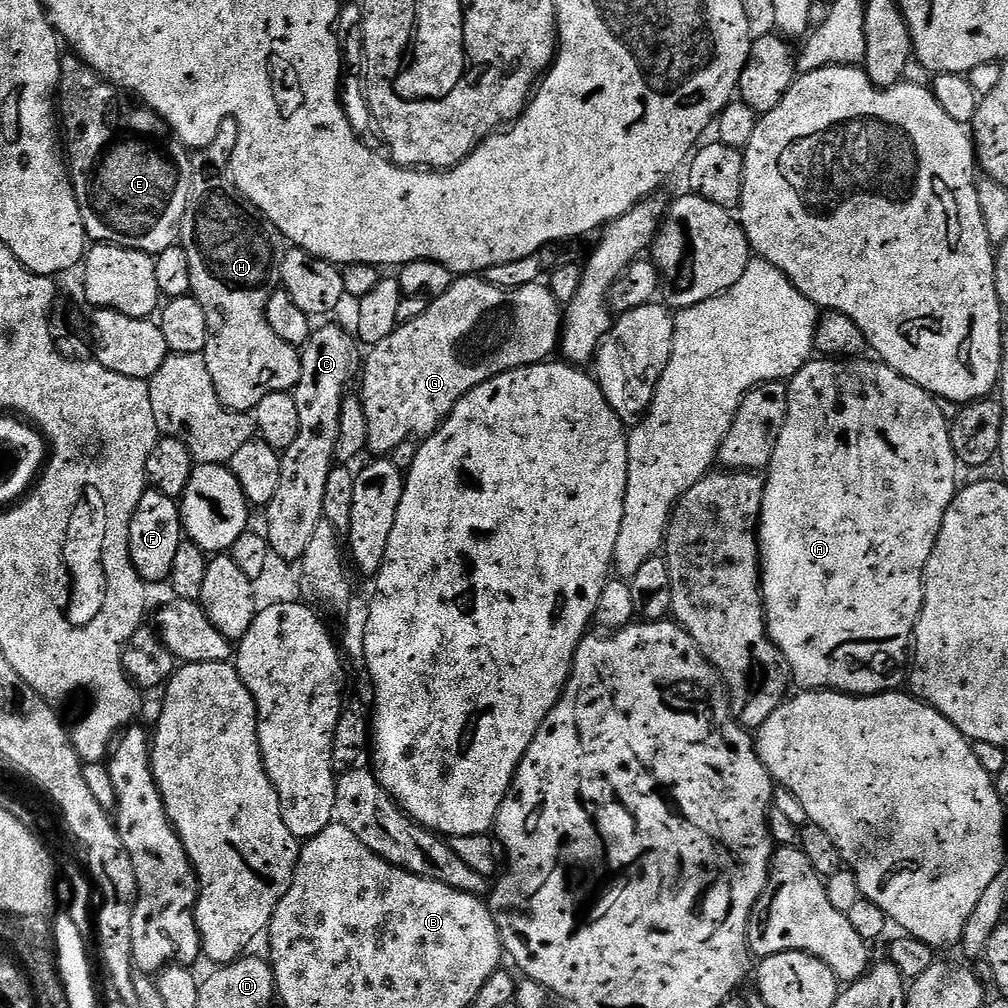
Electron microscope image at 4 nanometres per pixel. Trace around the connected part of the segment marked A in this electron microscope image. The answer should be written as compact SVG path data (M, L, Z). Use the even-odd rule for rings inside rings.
M813 358L813 359L811 359L811 360L809 360L809 361L808 361L808 363L807 363L807 364L804 364L804 365L803 365L803 366L802 366L802 370L798 370L798 371L797 371L797 372L796 372L796 375L795 375L795 376L793 376L793 377L792 377L792 379L791 379L791 381L790 381L790 383L789 383L789 384L788 384L788 385L787 385L787 388L786 388L786 407L785 407L785 409L784 409L784 420L783 420L783 421L782 421L782 422L781 422L781 423L780 423L780 427L779 427L779 429L778 429L778 431L777 431L777 434L776 434L776 444L775 444L775 446L774 446L774 447L773 447L773 448L772 448L772 457L771 457L771 458L770 458L770 462L769 462L769 463L768 463L768 466L767 466L767 469L766 469L766 475L765 475L765 476L764 476L764 477L763 477L763 481L764 481L764 493L763 493L763 494L762 494L762 502L761 502L761 503L760 503L760 519L759 519L759 521L758 521L758 547L759 547L759 550L760 550L760 594L761 594L761 596L763 596L763 598L764 598L764 623L765 623L765 624L767 624L767 626L768 626L768 637L770 637L770 638L771 638L771 640L772 640L772 643L773 643L773 644L775 644L775 646L776 646L776 648L777 648L777 649L778 649L778 650L779 650L779 651L780 651L780 655L781 655L781 657L782 657L782 660L783 660L783 663L784 663L784 664L785 664L785 665L786 665L786 668L787 668L787 671L788 671L788 668L789 668L789 670L790 670L790 671L792 671L792 676L793 676L793 678L794 678L794 679L796 679L796 680L797 680L797 682L798 682L798 683L800 683L800 685L799 685L799 687L800 687L800 688L801 688L801 689L804 689L804 690L835 690L835 691L837 691L837 692L846 692L846 693L849 693L849 694L851 694L851 695L853 695L853 696L871 696L871 695L873 695L873 694L875 694L875 693L878 693L878 692L883 692L883 691L885 691L885 689L887 689L887 688L888 688L888 687L889 687L889 684L888 684L888 679L890 679L890 678L891 678L891 676L892 676L892 671L894 671L894 670L895 670L895 668L896 668L896 667L898 667L898 666L899 666L899 664L900 664L900 663L902 663L902 662L903 662L903 660L904 660L904 663L905 663L905 660L906 660L906 657L907 657L907 656L908 656L908 655L909 655L909 652L910 652L910 641L911 641L911 640L912 640L912 639L913 639L913 636L914 636L914 629L915 629L915 626L916 626L916 617L917 617L917 616L919 616L919 615L920 615L920 602L921 602L921 600L922 600L922 594L923 594L923 593L924 593L924 586L923 586L923 581L924 581L924 564L925 564L925 562L927 562L927 561L928 561L928 555L930 555L930 554L931 554L931 552L932 552L932 541L933 541L933 539L934 539L934 537L935 537L935 535L936 535L936 531L937 531L937 529L939 529L939 528L940 528L940 522L941 522L941 520L942 520L942 518L943 518L943 517L944 517L944 514L945 514L945 512L946 512L946 510L947 510L947 509L948 509L948 506L949 506L949 504L950 504L950 502L951 502L951 501L952 501L952 499L953 499L953 498L954 498L954 497L956 497L956 493L957 493L957 491L958 491L958 463L957 463L957 458L956 458L956 456L955 456L955 454L954 454L954 453L953 453L953 452L952 452L952 450L951 450L951 446L950 446L950 436L949 436L949 434L948 434L948 432L949 432L949 425L950 425L950 424L949 424L949 421L948 421L948 420L947 420L947 419L946 419L946 418L945 418L945 421L944 421L944 416L943 416L943 414L942 414L942 413L940 413L940 408L941 408L941 405L940 405L940 404L939 404L939 403L937 403L937 401L936 401L936 400L935 400L935 399L934 399L934 397L933 397L933 396L931 396L931 394L929 394L929 393L928 393L928 392L927 392L927 391L926 391L926 390L922 390L922 389L921 389L921 388L920 388L920 387L919 387L919 386L918 386L918 385L916 385L916 384L915 384L915 383L914 383L914 382L910 382L910 381L909 381L909 380L907 380L907 379L906 379L906 378L902 378L902 377L901 377L901 376L900 376L900 375L899 375L899 374L898 374L898 373L896 373L896 371L894 371L894 369L892 369L892 368L889 368L889 367L888 367L888 365L887 365L887 364L885 364L885 363L883 363L883 362L877 362L877 361L876 361L876 360L875 360L875 359L872 359L872 360L873 360L873 361L872 361L872 360L862 360L862 359L863 359L863 358L840 358L840 359L836 359L836 358Z

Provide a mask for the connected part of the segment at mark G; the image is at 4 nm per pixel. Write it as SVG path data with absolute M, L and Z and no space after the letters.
M464 274L453 279L452 285L429 304L432 305L425 312L417 311L408 318L413 320L405 319L385 340L371 345L369 352L372 353L362 364L362 399L368 419L366 448L380 458L407 445L404 443L411 436L431 436L444 417L452 413L452 407L482 382L515 368L545 363L562 340L562 305L543 283L524 284L521 288L495 288L479 275Z

